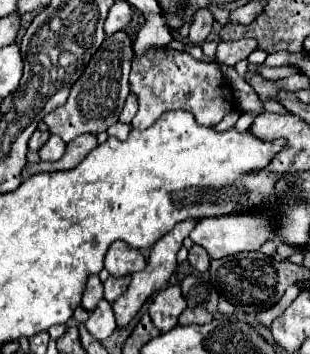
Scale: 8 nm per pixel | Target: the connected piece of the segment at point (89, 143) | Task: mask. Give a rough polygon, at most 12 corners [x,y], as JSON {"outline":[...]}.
{"outline":[[81,134],[67,144],[59,162],[27,164],[27,174],[75,168],[93,148],[95,134]]}

